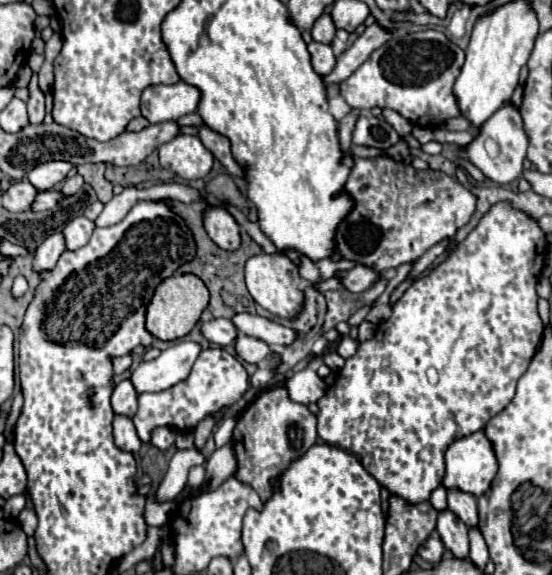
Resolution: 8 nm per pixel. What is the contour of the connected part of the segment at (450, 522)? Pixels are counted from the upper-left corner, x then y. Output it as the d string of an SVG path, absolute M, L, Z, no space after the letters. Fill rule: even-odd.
M449 509L439 511L437 517L437 533L443 545L459 559L469 555L469 539L467 539L467 525Z

